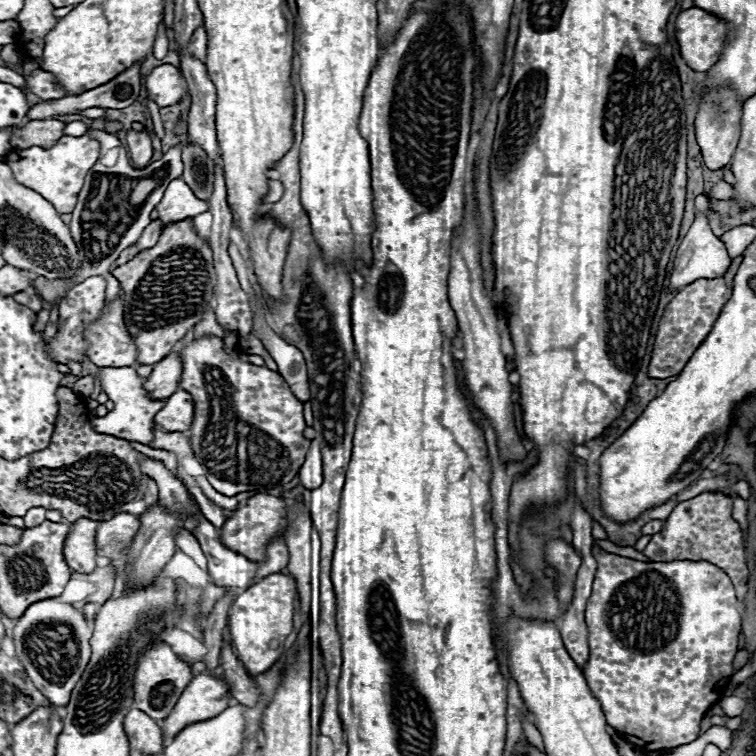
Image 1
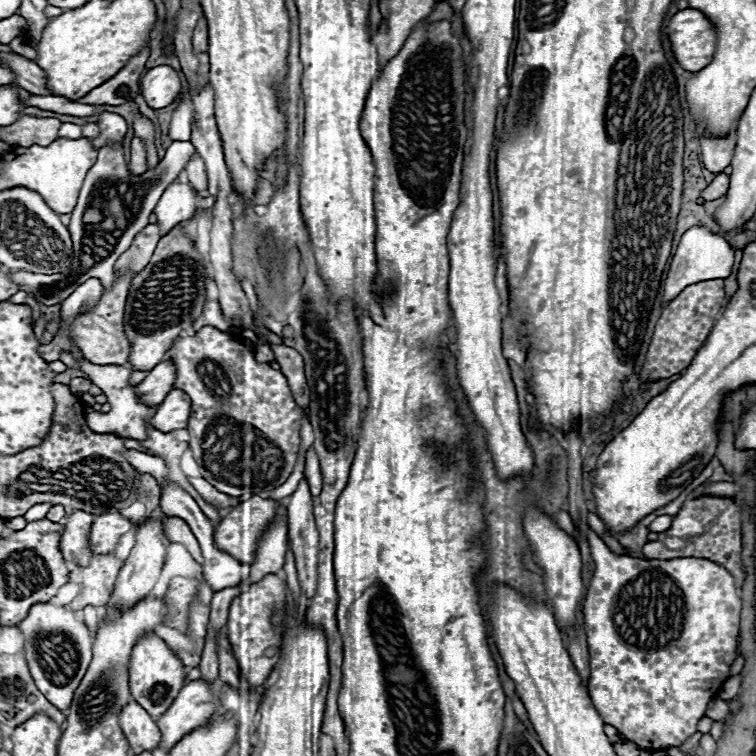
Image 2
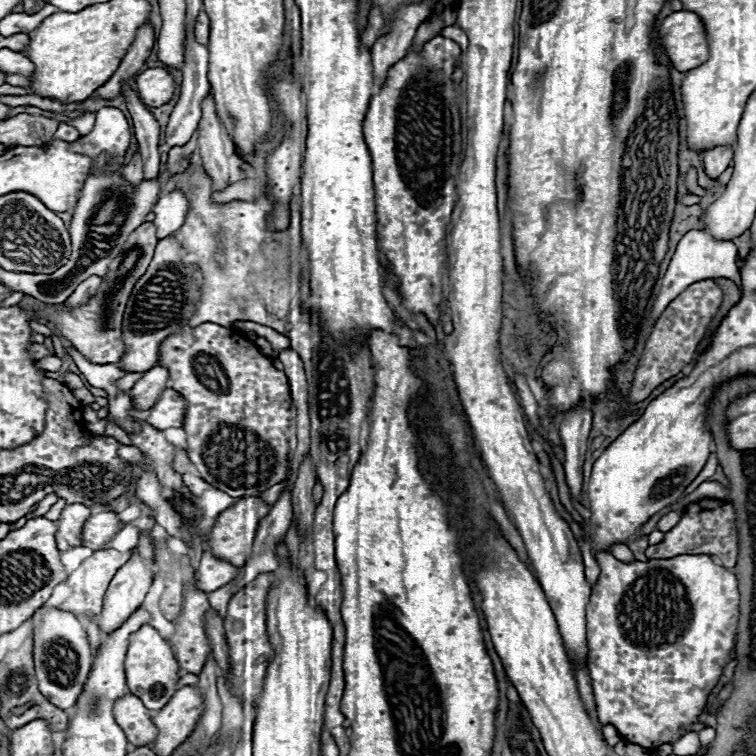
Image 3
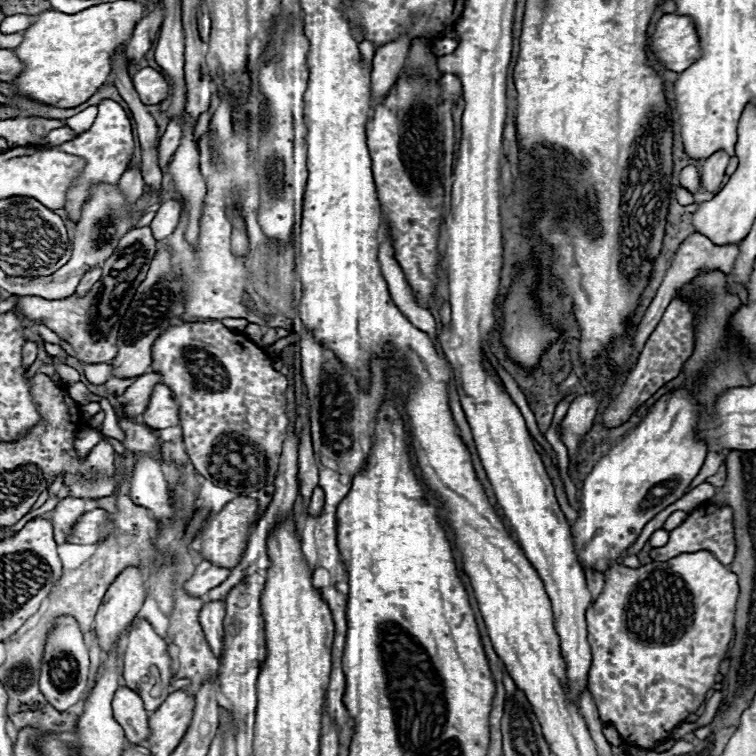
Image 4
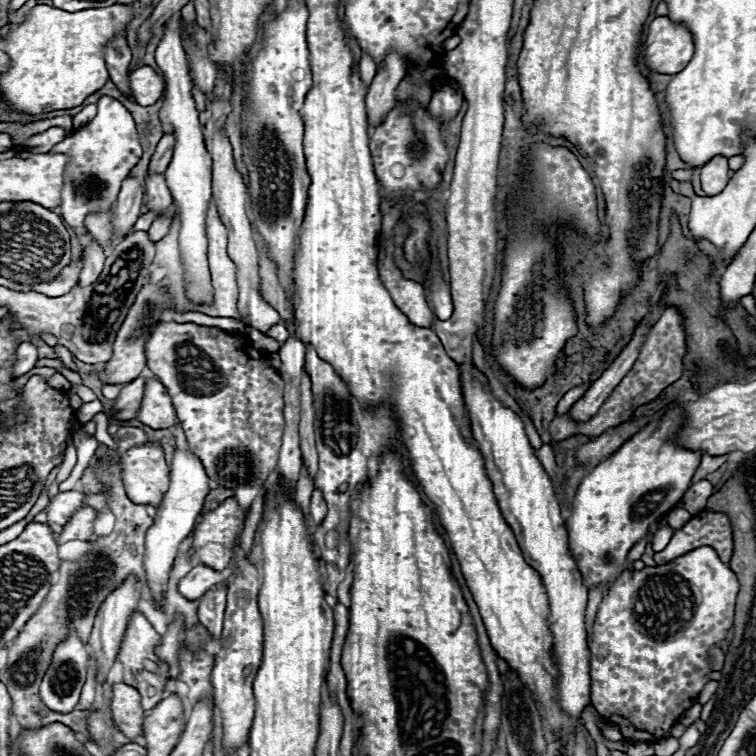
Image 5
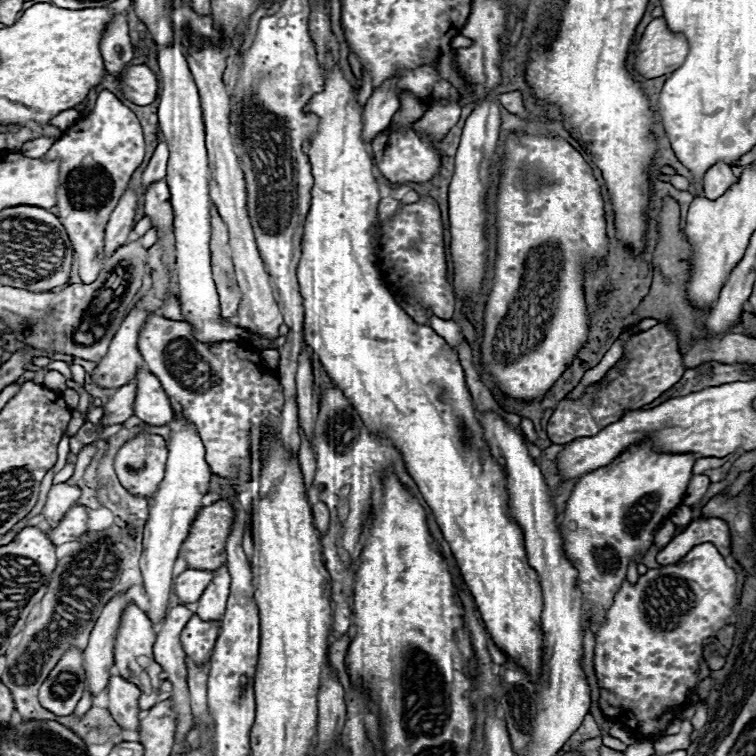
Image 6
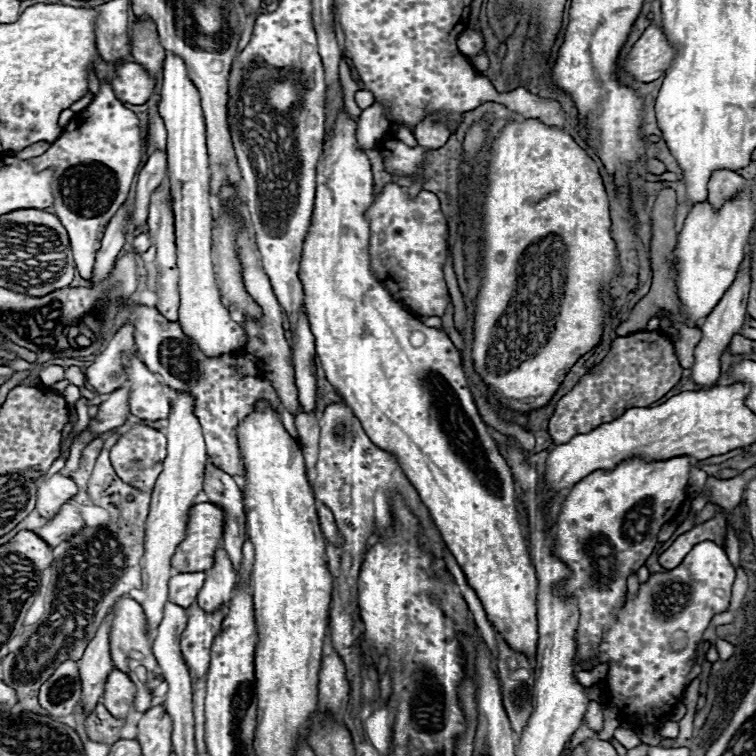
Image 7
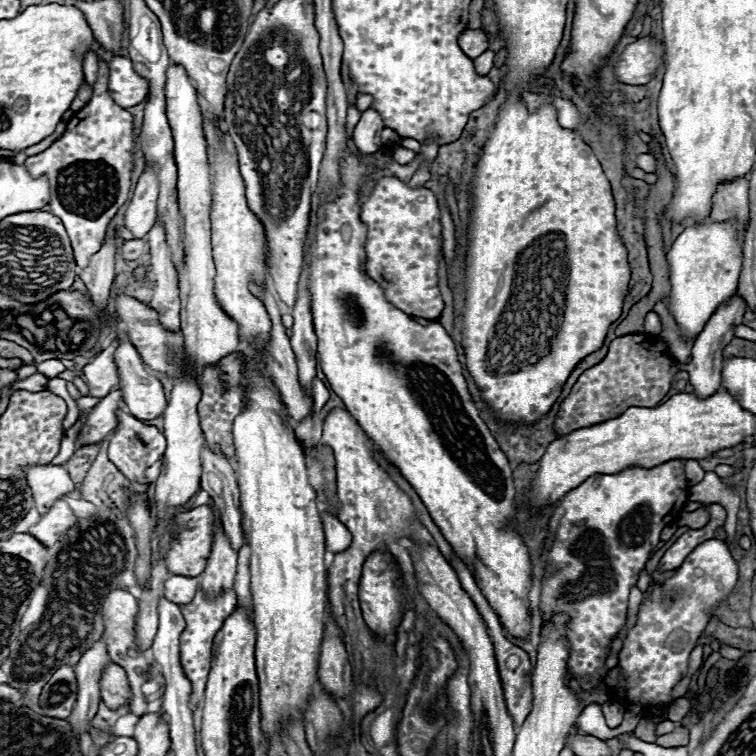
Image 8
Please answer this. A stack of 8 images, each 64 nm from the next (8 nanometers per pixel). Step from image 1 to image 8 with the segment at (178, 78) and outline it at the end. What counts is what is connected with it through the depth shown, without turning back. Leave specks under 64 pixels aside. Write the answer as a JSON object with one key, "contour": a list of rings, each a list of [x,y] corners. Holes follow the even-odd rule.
{"contour":[[[112,56],[108,92],[118,106],[130,108],[130,106],[136,106],[146,100],[148,82],[134,72],[132,62],[128,58]]]}

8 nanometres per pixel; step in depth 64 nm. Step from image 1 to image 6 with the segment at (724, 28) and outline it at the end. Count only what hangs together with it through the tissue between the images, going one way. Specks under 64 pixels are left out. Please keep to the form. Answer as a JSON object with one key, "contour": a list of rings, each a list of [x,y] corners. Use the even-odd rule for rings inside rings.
{"contour":[[[662,18],[652,20],[640,38],[632,68],[644,78],[658,78],[674,72],[688,54],[684,36],[672,34]]]}

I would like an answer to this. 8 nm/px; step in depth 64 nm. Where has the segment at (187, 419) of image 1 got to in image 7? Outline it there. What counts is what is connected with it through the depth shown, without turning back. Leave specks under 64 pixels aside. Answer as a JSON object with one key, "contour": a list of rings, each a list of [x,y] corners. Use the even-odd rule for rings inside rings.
{"contour":[[[130,356],[126,366],[128,388],[130,388],[130,414],[140,420],[164,420],[170,412],[170,400],[164,396],[158,376],[150,372],[136,356]]]}

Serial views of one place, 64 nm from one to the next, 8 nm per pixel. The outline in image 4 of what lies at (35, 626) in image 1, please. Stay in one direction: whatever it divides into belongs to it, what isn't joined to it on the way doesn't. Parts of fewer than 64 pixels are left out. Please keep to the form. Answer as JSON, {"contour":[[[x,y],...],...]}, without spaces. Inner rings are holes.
{"contour":[[[62,616],[56,622],[54,632],[50,634],[50,638],[46,642],[44,664],[42,664],[42,672],[40,672],[40,692],[58,712],[66,712],[70,706],[74,706],[80,700],[80,696],[86,688],[88,666],[90,666],[88,648],[84,644],[84,638],[82,638],[82,632],[80,632],[76,620],[72,620],[72,616]]]}

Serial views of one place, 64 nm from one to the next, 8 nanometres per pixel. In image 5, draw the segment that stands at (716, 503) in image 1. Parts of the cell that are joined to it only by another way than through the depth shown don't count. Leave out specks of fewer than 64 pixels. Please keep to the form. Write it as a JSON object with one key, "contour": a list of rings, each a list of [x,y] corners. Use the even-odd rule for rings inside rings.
{"contour":[[[702,510],[690,522],[686,522],[680,530],[674,532],[670,544],[654,554],[656,564],[668,564],[686,552],[712,546],[722,562],[730,562],[732,556],[732,528],[724,514]]]}

